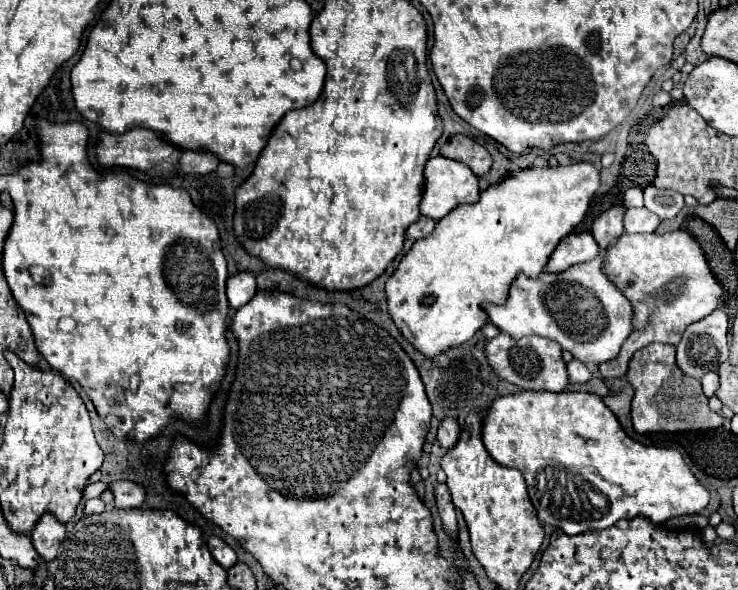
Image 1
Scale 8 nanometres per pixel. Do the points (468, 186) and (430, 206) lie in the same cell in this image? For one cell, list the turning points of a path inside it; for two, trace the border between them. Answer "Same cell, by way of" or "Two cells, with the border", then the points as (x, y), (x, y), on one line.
Same cell, by way of (431, 200)

